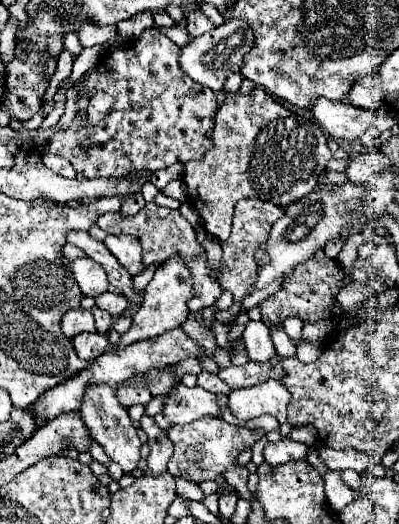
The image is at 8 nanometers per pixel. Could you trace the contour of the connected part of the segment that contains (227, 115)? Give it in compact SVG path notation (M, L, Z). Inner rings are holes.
M256 87L252 97L232 93L226 95L224 105L214 117L214 145L206 157L200 161L186 161L184 163L184 183L188 187L190 205L200 213L202 227L220 241L226 241L232 227L232 213L236 201L242 197L260 199L274 203L278 207L288 207L290 203L302 199L318 185L318 175L326 169L326 163L332 159L332 151L328 149L328 139L324 137L322 129L306 117L300 117L274 101L262 87Z

